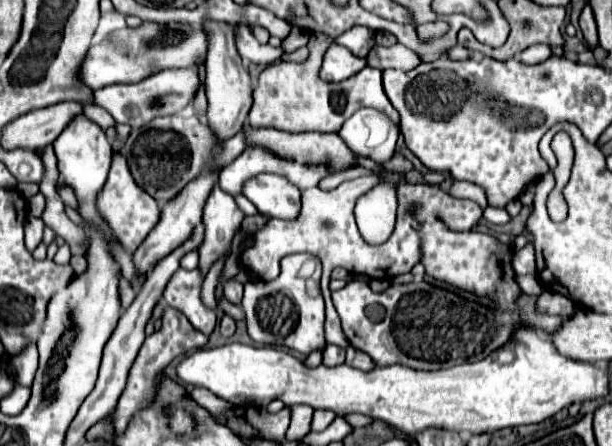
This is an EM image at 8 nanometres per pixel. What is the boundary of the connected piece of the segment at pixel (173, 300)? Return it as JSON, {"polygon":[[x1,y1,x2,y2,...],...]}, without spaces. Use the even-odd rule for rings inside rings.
{"polygon":[[180,268,174,278,166,284,164,300,168,306,180,310,190,324,200,330,202,334,212,334,216,326,216,312,208,310,200,300,200,288,202,288,202,276,198,270,184,270]]}

